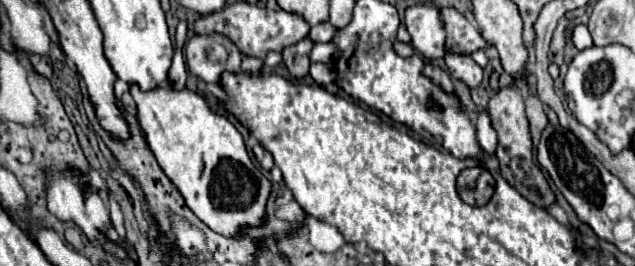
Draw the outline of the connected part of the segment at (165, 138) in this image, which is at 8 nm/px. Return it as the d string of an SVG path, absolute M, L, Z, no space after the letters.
M130 85L130 95L138 105L138 121L150 151L200 221L226 237L238 235L244 225L262 225L270 181L252 165L242 135L226 117L212 113L204 97L188 89L140 91Z

